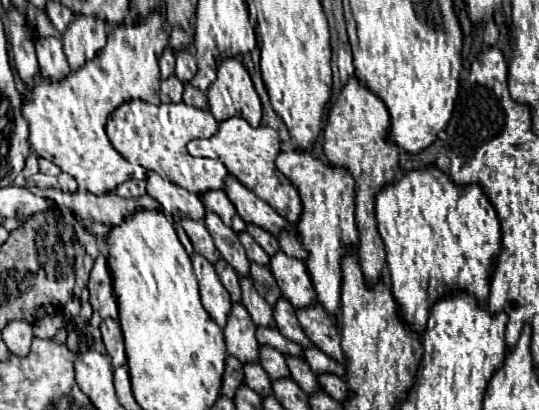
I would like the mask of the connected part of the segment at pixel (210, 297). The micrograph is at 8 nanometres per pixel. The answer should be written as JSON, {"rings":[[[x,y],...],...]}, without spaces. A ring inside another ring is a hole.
{"rings":[[[194,254],[192,256],[192,266],[194,266],[194,272],[198,276],[200,298],[202,298],[202,304],[206,308],[206,312],[210,314],[210,318],[220,328],[224,328],[226,320],[228,320],[228,314],[232,310],[232,300],[230,300],[228,290],[224,290],[218,274],[214,272],[214,266],[204,256]]]}

